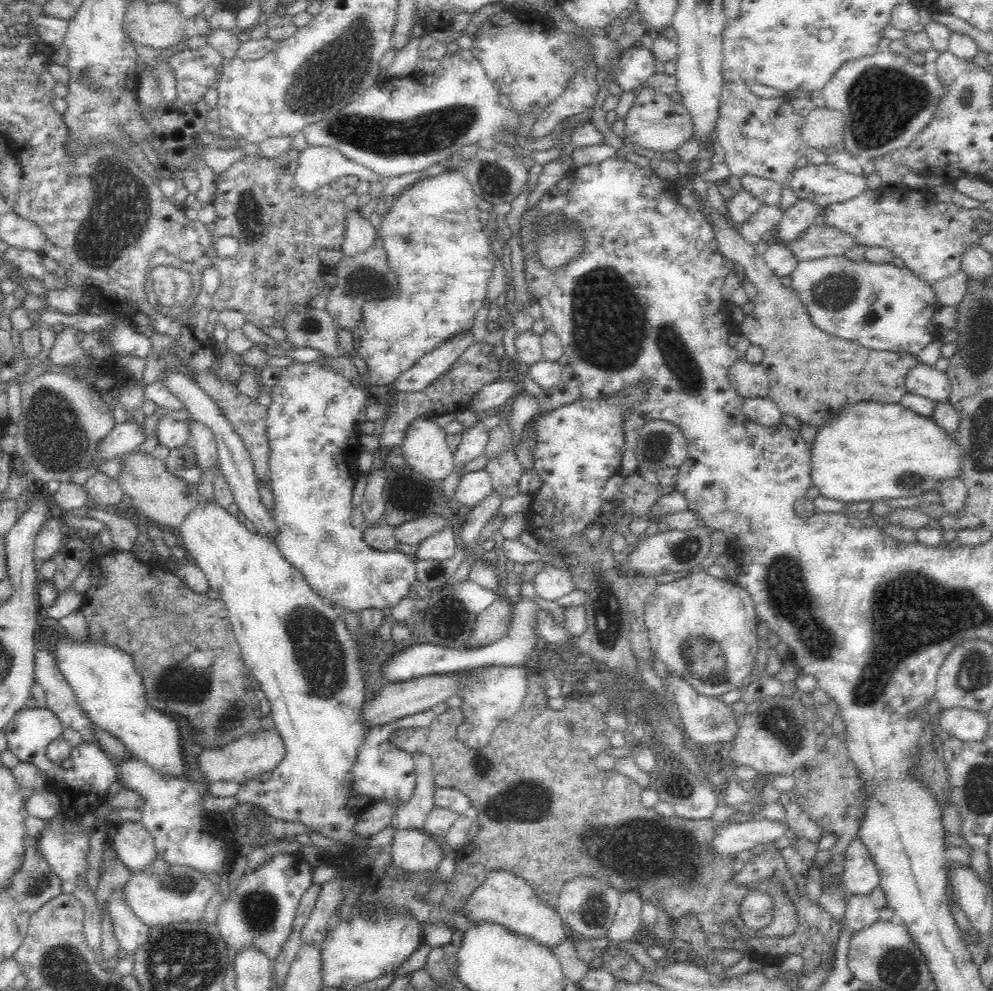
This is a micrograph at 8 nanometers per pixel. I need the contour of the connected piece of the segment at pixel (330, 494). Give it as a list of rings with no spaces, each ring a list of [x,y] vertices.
[[[292,362],[288,366],[282,368],[278,382],[271,386],[271,402],[267,406],[267,438],[269,443],[268,468],[267,478],[269,478],[268,485],[272,489],[272,498],[274,498],[274,506],[272,506],[271,519],[275,526],[273,534],[273,542],[278,547],[280,554],[294,567],[299,570],[308,585],[314,589],[314,592],[326,600],[329,604],[337,610],[349,612],[350,614],[359,614],[365,611],[366,608],[373,608],[374,610],[384,610],[384,608],[394,608],[396,604],[400,604],[406,596],[411,585],[417,579],[415,563],[398,549],[377,549],[366,543],[364,539],[364,531],[362,528],[356,527],[352,524],[352,492],[356,486],[356,480],[362,475],[357,465],[358,454],[362,453],[362,444],[360,444],[360,437],[362,432],[358,431],[357,426],[359,422],[359,412],[364,408],[366,402],[366,394],[364,388],[356,388],[351,383],[351,380],[337,374],[332,368],[324,368],[315,362]]]

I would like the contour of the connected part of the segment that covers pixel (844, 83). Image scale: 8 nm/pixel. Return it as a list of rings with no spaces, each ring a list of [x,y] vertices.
[[[888,49],[844,61],[819,94],[825,99],[826,108],[838,110],[844,115],[842,146],[864,163],[908,148],[916,136],[938,116],[943,101],[949,96],[948,92],[948,85],[933,67],[916,66],[908,59],[908,53],[901,55]]]

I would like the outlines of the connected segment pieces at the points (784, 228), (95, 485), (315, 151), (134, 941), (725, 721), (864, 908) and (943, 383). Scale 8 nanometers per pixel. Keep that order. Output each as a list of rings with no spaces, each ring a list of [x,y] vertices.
[[[810,197],[798,198],[798,201],[794,202],[790,208],[782,211],[778,229],[774,232],[773,237],[778,237],[778,242],[785,245],[789,240],[805,231],[811,224],[814,224],[815,217],[822,213],[822,206],[818,203]]]
[[[102,471],[87,478],[84,487],[88,491],[88,503],[91,507],[109,509],[122,500],[123,492],[117,479]]]
[[[308,146],[300,151],[294,180],[305,191],[329,186],[341,176],[356,175],[360,180],[385,180],[364,165],[348,160],[339,150]]]
[[[121,888],[114,890],[114,894],[108,898],[108,905],[121,949],[128,958],[132,958],[134,952],[149,943],[150,929],[142,925],[130,909],[126,908],[121,900]]]
[[[675,673],[666,678],[666,685],[676,695],[676,703],[678,703],[676,711],[692,743],[696,742],[700,745],[716,744],[717,746],[724,745],[726,747],[732,745],[739,729],[738,720],[734,718],[731,705],[725,704],[719,697],[706,696],[696,692],[693,686],[675,676]]]
[[[848,894],[846,899],[847,908],[844,918],[850,931],[858,932],[879,922],[879,913],[881,910],[874,907],[869,895]]]
[[[921,362],[909,373],[906,380],[908,392],[925,396],[935,403],[948,404],[952,394],[949,377],[945,372],[937,370]]]

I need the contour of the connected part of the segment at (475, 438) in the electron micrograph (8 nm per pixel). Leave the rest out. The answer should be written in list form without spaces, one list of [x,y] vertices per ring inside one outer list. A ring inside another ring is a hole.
[[[501,415],[480,418],[474,426],[464,430],[462,445],[453,452],[453,462],[456,468],[478,462],[478,456],[481,456],[486,449],[490,434],[501,419]]]

